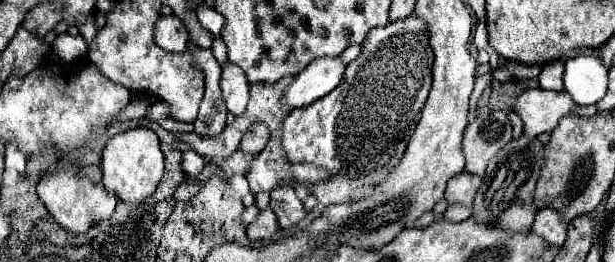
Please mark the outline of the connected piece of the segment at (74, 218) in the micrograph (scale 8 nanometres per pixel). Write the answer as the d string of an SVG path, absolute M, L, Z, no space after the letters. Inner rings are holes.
M96 165L90 167L68 167L60 169L52 175L46 175L40 179L36 187L42 203L46 205L48 213L54 217L54 221L72 233L86 233L94 223L108 219L114 213L114 207L118 199L104 189L102 185L102 169Z

